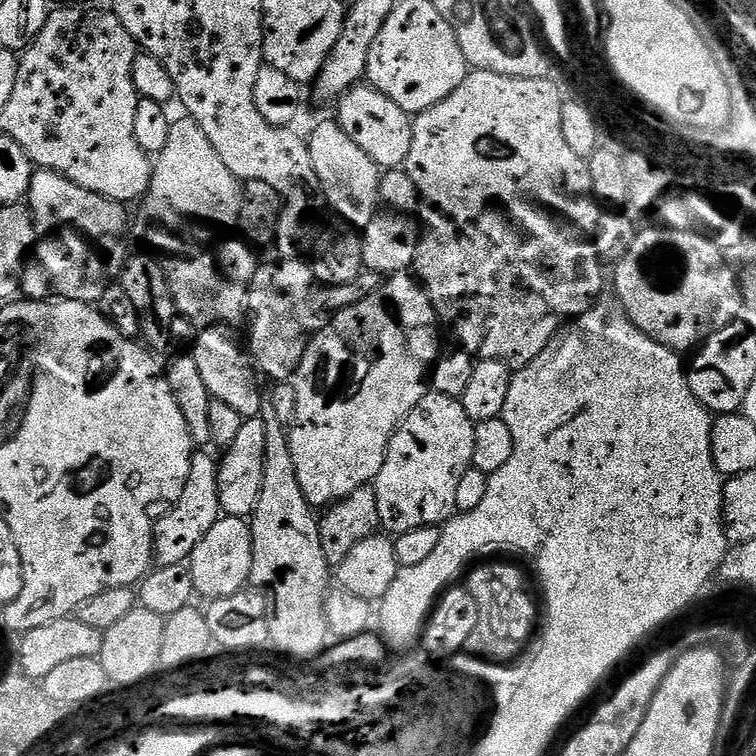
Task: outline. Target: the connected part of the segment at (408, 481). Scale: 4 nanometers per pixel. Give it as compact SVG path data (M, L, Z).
M430 390L424 395L422 402L418 402L418 406L410 410L407 418L396 427L396 433L388 443L382 470L378 470L374 481L380 528L385 533L397 537L410 530L443 526L457 515L458 482L462 482L462 474L466 474L466 470L472 467L475 429L476 425L468 417L459 400L450 398L446 394L438 394Z

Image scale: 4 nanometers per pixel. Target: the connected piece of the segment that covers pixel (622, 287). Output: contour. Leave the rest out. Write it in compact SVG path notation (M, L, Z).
M655 226L637 231L634 246L615 265L616 296L624 313L654 342L671 348L672 351L683 353L684 348L695 349L712 337L715 332L721 332L726 326L737 323L744 311L744 300L740 296L738 272L733 265L724 260L723 251L699 232L683 232L663 226Z

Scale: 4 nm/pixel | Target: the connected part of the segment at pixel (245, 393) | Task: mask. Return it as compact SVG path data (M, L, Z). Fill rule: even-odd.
M213 326L203 329L191 345L190 354L194 358L195 364L198 365L198 370L202 373L202 382L206 382L206 390L212 395L213 400L230 406L230 410L242 414L245 418L259 417L261 415L260 384L256 381L256 376L258 377L257 369L254 367L251 355L242 347L241 341L239 344L228 332L231 331L224 326Z

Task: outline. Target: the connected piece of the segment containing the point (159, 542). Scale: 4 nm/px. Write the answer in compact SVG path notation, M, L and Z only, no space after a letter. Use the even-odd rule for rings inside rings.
M196 450L190 462L190 478L186 482L186 490L182 490L182 498L178 498L167 509L165 516L156 516L152 525L152 555L159 566L174 566L187 561L192 555L194 546L210 534L210 526L218 522L222 515L218 498L218 460L208 450Z

